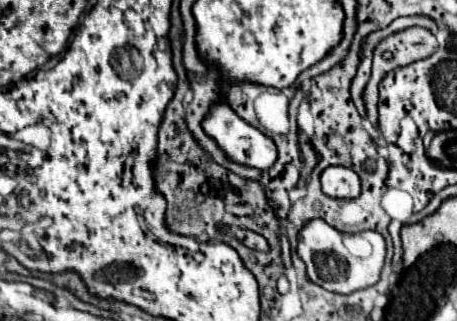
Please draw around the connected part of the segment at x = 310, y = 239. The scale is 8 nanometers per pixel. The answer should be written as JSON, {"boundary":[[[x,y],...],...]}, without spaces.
{"boundary":[[[323,220],[309,222],[299,232],[299,256],[307,264],[307,276],[321,288],[335,294],[351,294],[373,286],[379,280],[379,272],[385,260],[385,240],[379,232],[357,232],[345,234],[335,230]]]}

